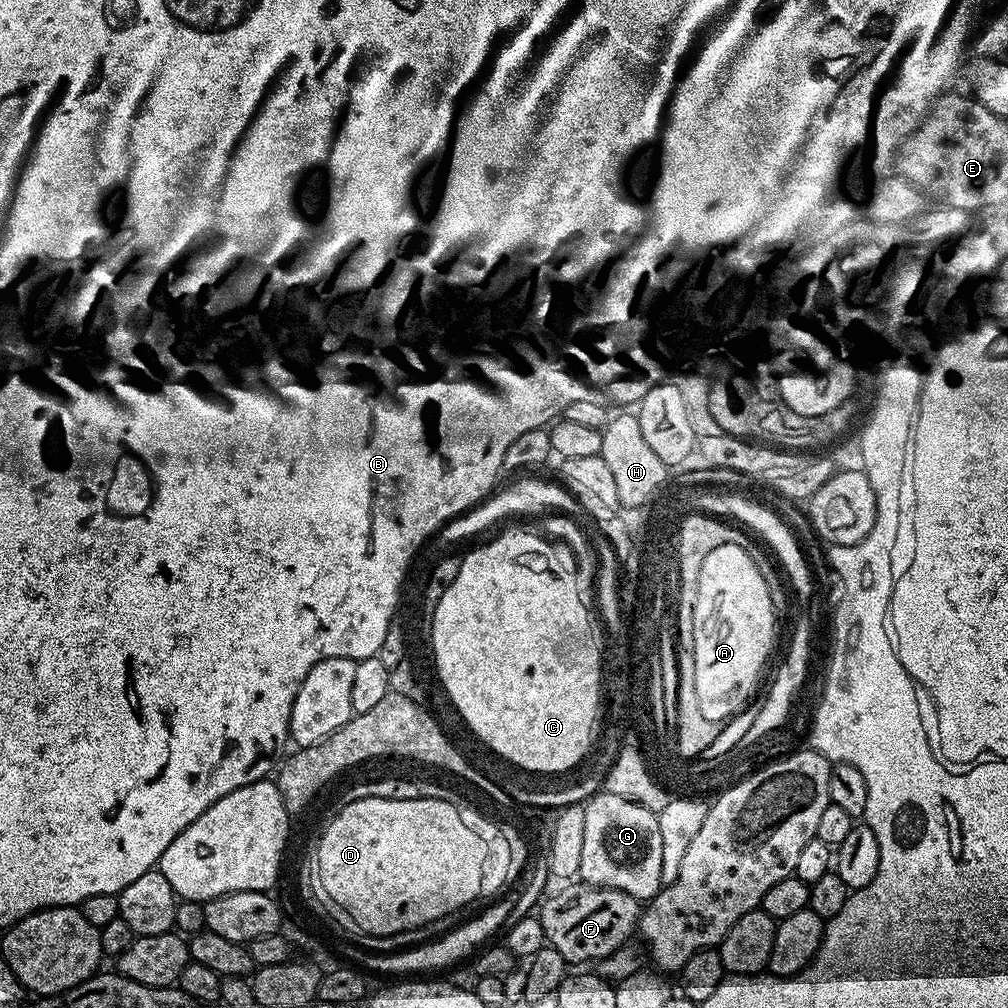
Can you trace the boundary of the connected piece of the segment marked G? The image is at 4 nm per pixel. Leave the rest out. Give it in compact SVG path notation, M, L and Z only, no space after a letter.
M605 791L593 795L583 807L585 822L579 879L593 888L613 888L641 902L651 900L662 887L662 834L658 831L656 813Z

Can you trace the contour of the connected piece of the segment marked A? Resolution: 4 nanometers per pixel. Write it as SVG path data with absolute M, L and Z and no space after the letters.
M720 545L702 564L698 574L697 601L693 610L694 678L698 689L698 707L702 715L710 722L719 725L732 719L753 699L756 683L760 680L760 671L772 652L772 639L776 636L778 616L771 605L770 590L766 578L758 574L758 566L750 558L748 549L742 546Z

